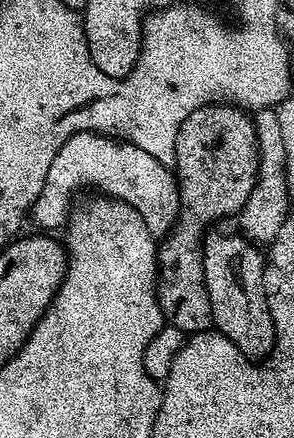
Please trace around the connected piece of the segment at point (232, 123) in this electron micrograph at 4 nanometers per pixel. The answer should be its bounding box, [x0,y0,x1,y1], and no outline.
[158,104,259,335]

